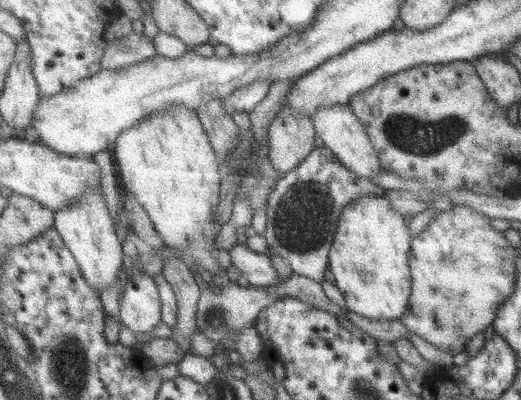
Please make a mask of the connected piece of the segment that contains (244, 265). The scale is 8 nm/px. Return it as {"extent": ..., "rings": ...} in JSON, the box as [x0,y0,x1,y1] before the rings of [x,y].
{"extent":[229,244,281,287],"rings":[[[238,244],[230,251],[229,262],[233,263],[242,274],[242,282],[261,287],[271,287],[281,284],[281,274],[273,264],[271,256],[251,250],[249,246]]]}

